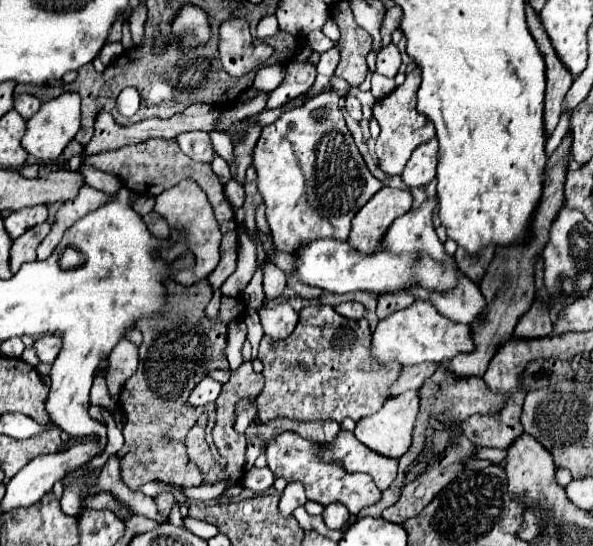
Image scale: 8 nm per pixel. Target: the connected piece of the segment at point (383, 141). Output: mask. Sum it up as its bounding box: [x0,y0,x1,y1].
[372,66,434,176]

